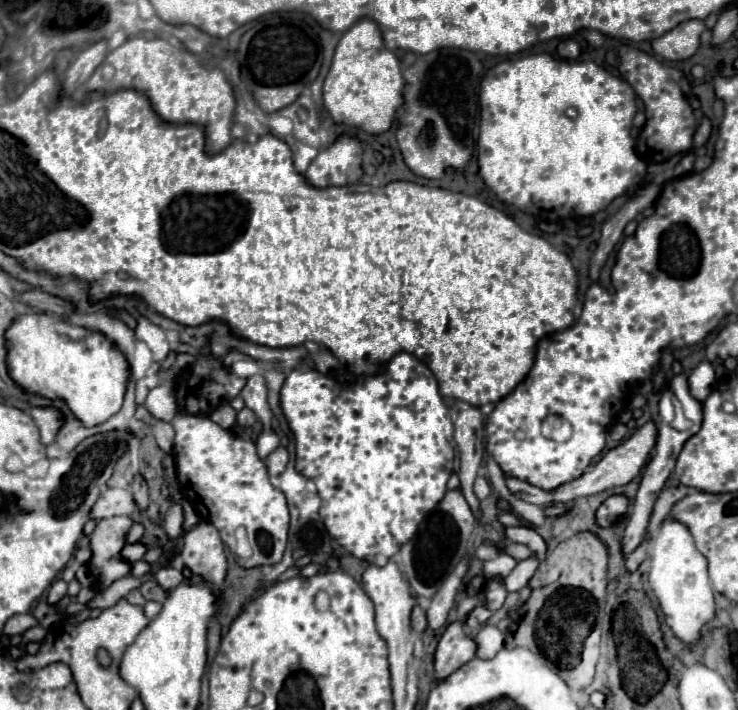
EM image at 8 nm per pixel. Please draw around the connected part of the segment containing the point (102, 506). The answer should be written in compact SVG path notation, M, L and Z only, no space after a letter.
M105 488L91 510L95 522L111 516L129 516L135 510L135 502L129 488Z

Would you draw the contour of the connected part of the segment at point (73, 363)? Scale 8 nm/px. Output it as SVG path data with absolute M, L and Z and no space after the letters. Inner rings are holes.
M23 314L11 324L5 338L9 376L23 390L51 400L63 398L85 426L97 426L119 412L129 378L129 364L101 334L71 326L63 318Z

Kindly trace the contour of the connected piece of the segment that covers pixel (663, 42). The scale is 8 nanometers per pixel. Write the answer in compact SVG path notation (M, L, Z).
M703 20L683 22L677 28L665 32L661 38L655 38L651 42L651 48L657 56L661 56L665 60L673 60L673 62L687 60L697 52L697 48L699 48L697 36L701 36L703 30L705 30Z

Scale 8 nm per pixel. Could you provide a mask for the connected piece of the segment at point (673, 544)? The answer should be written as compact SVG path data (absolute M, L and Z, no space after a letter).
M667 516L663 520L657 536L651 540L649 558L651 558L649 584L659 598L667 624L671 626L671 630L679 640L691 646L699 638L701 626L715 616L713 588L707 574L707 560L695 548L689 528L673 516Z

